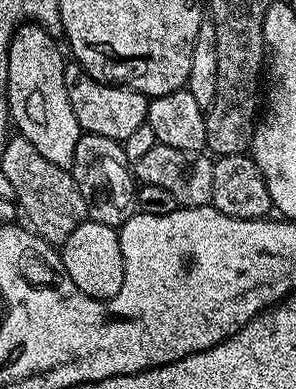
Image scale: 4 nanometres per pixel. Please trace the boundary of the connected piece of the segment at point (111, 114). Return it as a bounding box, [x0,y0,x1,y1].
[63,62,148,142]

